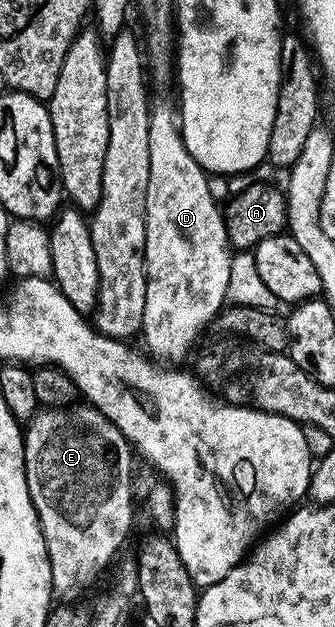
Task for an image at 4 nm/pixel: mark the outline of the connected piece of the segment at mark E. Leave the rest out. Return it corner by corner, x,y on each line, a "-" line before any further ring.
81,401
68,407
38,410
23,431
27,493
35,505
41,532
51,561
54,596
73,601
84,587
97,579
105,566
114,562
117,550
133,527
133,459
135,452
113,422
97,407

